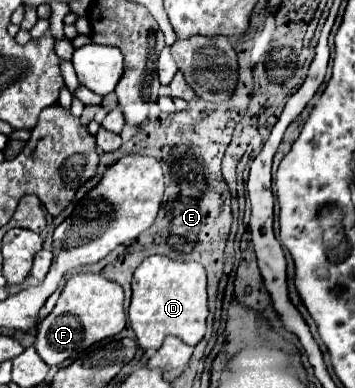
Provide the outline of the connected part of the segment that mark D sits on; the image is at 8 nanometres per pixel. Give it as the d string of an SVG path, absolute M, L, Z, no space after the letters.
M151 255L137 267L133 275L129 321L137 335L137 343L145 351L159 349L167 335L175 335L187 345L197 345L205 337L207 315L207 275L201 263L181 263L165 255Z

